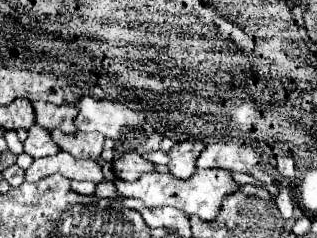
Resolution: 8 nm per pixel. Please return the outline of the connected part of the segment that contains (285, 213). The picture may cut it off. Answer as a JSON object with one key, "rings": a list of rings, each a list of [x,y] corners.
{"rings":[[[277,183],[279,188],[278,196],[275,199],[276,205],[281,212],[283,219],[288,220],[293,217],[295,213],[295,203],[289,190]]]}

